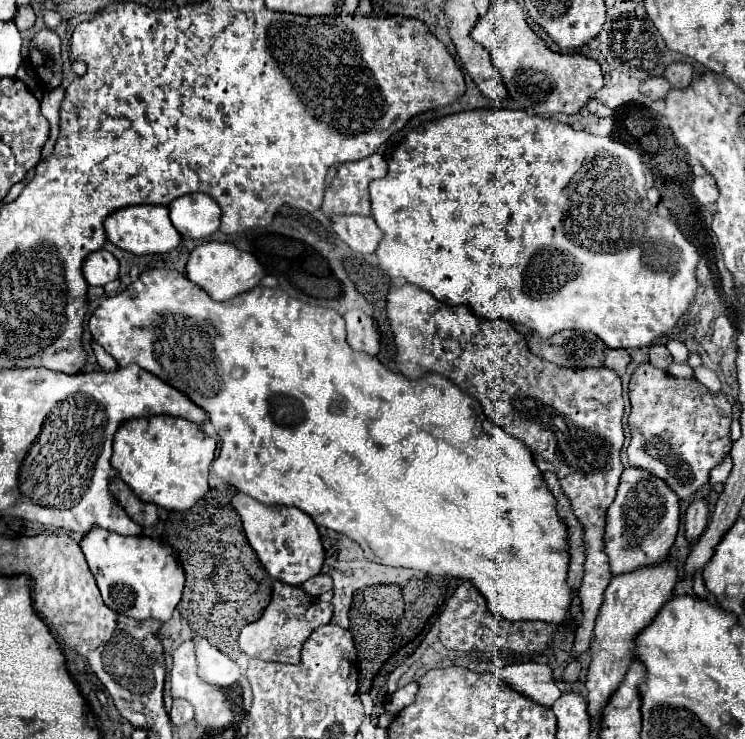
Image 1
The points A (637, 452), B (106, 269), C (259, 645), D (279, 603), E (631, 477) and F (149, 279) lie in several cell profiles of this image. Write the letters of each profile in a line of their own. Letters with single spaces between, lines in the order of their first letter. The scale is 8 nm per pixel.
A
B
C D
E
F

